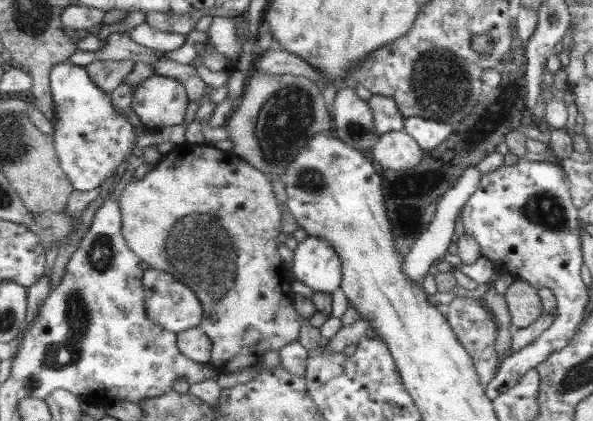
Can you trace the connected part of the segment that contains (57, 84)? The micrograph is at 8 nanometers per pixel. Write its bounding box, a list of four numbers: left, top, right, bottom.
[51,59,137,192]

